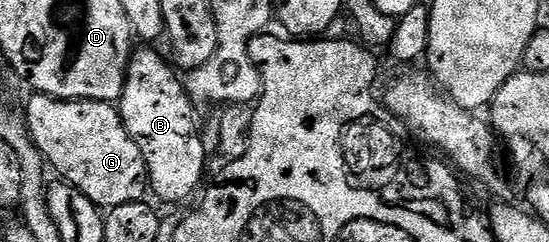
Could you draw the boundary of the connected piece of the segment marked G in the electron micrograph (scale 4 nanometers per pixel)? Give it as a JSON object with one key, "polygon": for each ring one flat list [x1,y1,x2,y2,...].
{"polygon":[[35,93,27,101,25,116,27,129,31,132,33,143,43,153,44,162,50,168,52,165,63,176,60,178,66,184,84,193,94,205,108,210,125,203,144,200,149,189,147,164,141,155,141,147,137,147,137,143,129,135,114,104,105,101,62,101,59,97]]}

